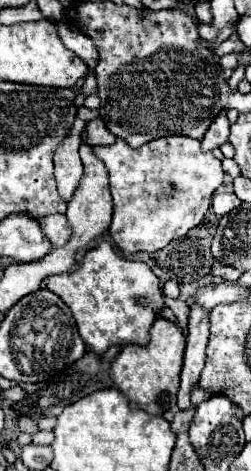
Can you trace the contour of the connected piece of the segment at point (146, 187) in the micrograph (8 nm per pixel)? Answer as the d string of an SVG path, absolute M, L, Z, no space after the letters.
M180 135L160 137L140 149L116 141L110 147L94 147L110 171L114 217L110 235L124 253L160 251L170 241L184 237L202 223L212 205L214 191L224 181L224 169L212 153L202 153L200 141Z

